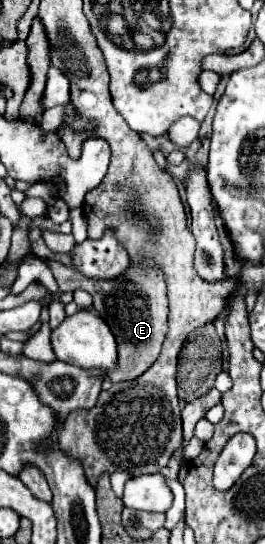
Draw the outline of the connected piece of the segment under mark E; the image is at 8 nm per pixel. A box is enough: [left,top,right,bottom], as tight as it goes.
[42,259,168,383]

